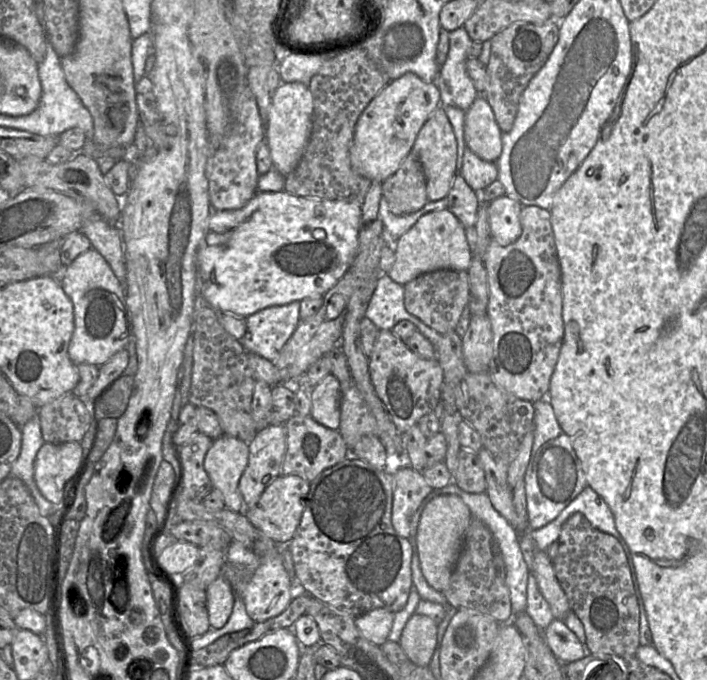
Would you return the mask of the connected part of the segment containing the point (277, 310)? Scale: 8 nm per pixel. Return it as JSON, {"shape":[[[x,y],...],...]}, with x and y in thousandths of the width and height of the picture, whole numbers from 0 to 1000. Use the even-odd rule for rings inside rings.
{"shape":[[[424,443],[373,453],[347,468],[348,488],[338,500],[349,519],[390,532],[424,475]]]}

